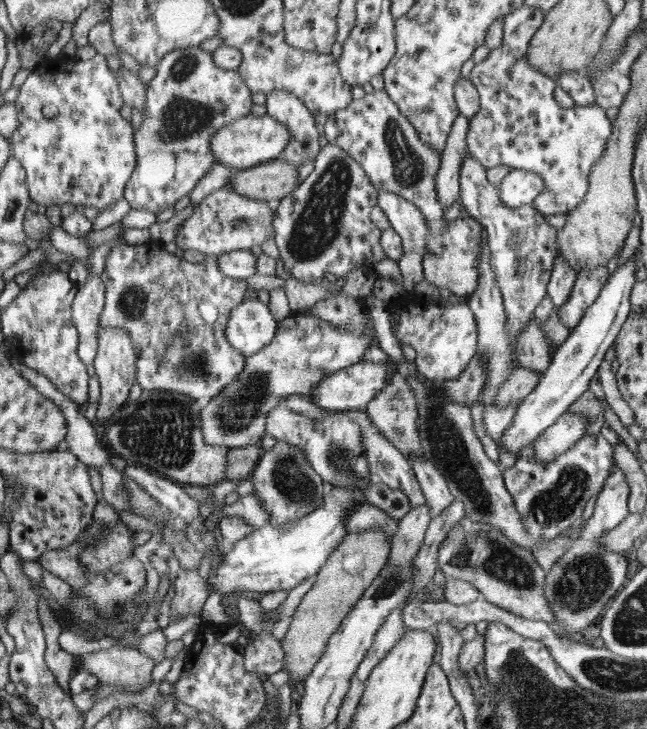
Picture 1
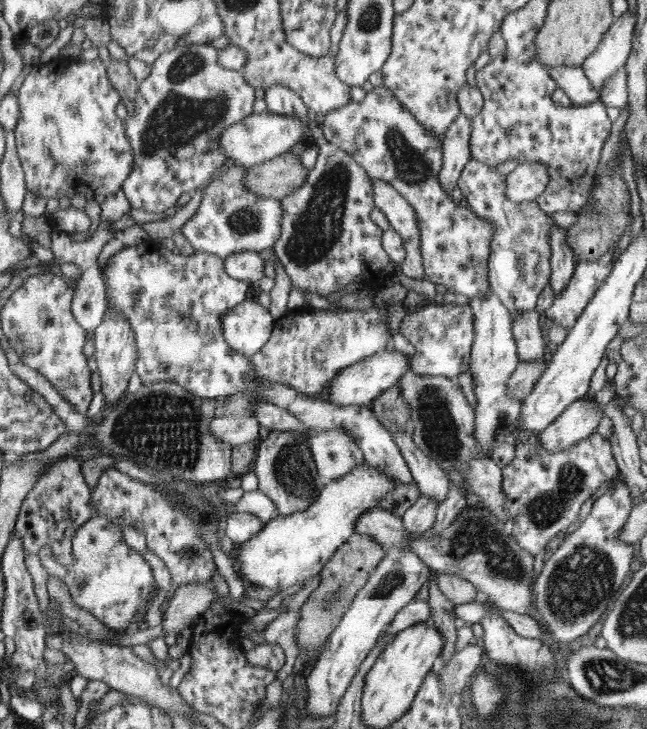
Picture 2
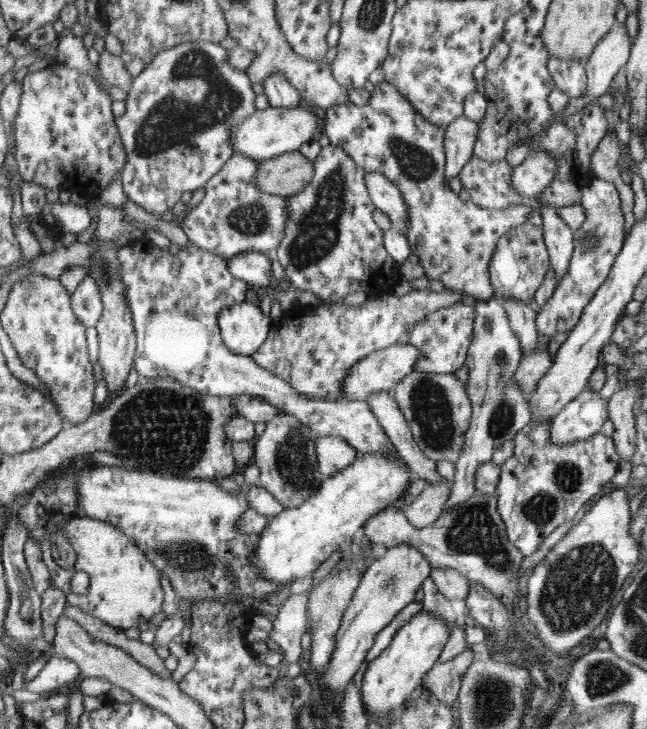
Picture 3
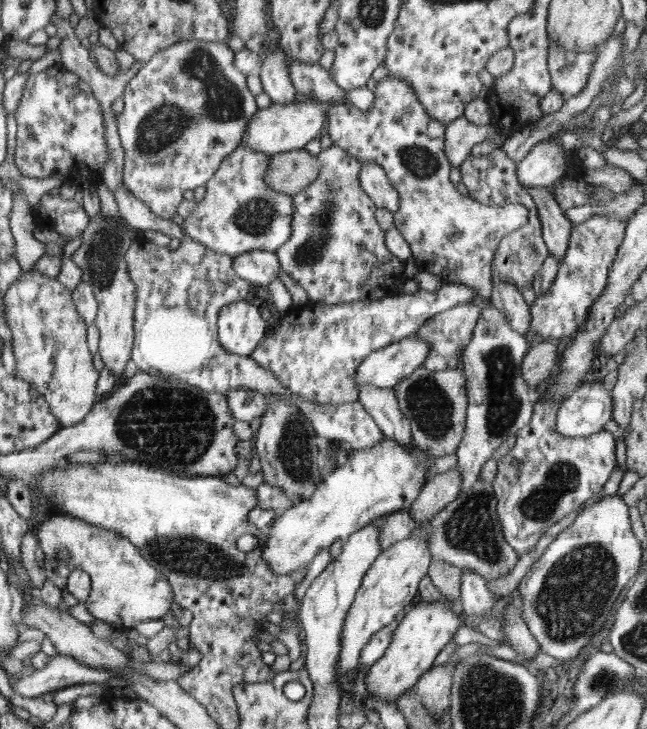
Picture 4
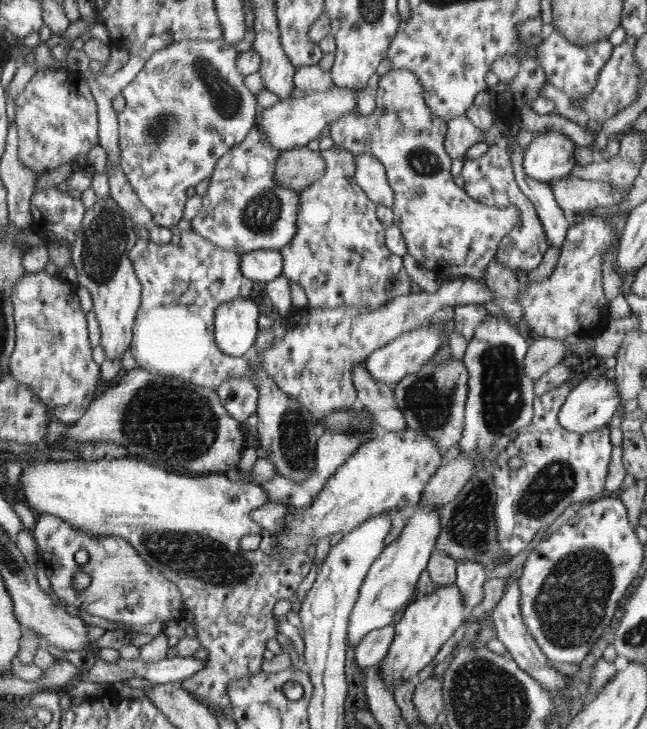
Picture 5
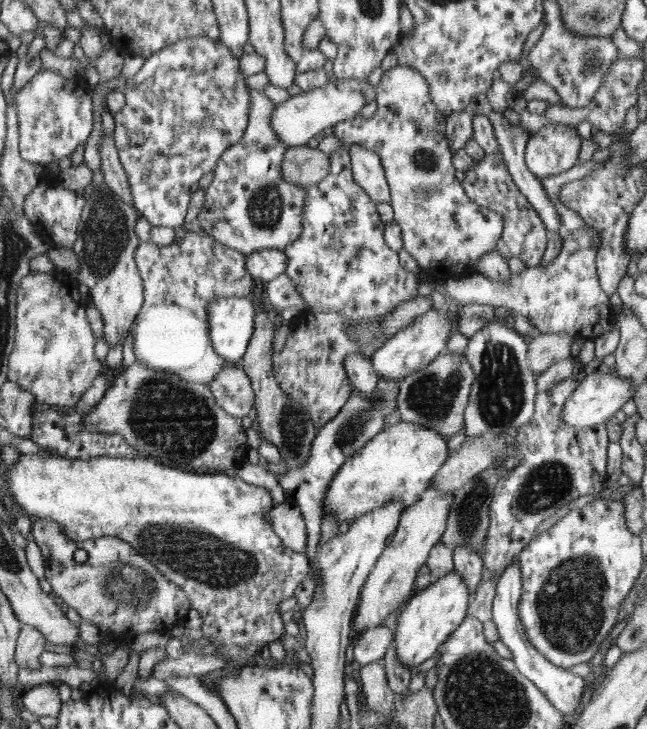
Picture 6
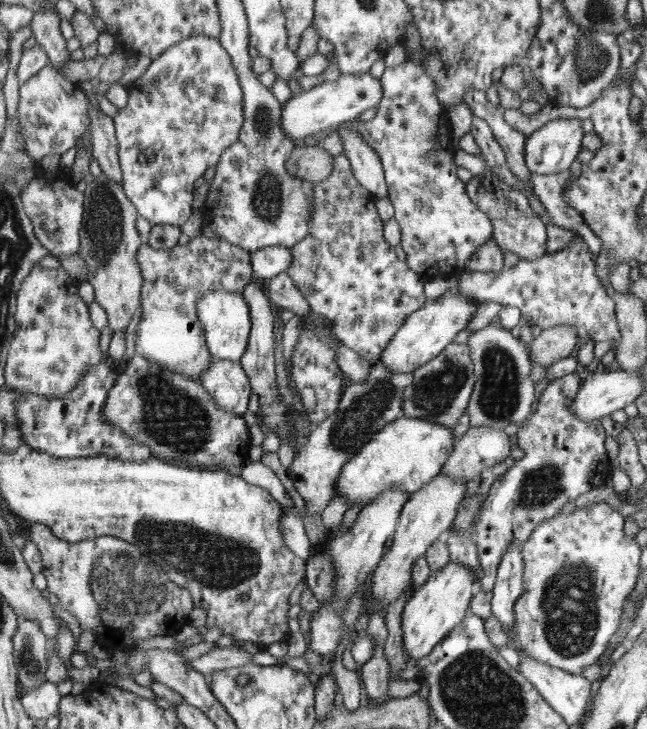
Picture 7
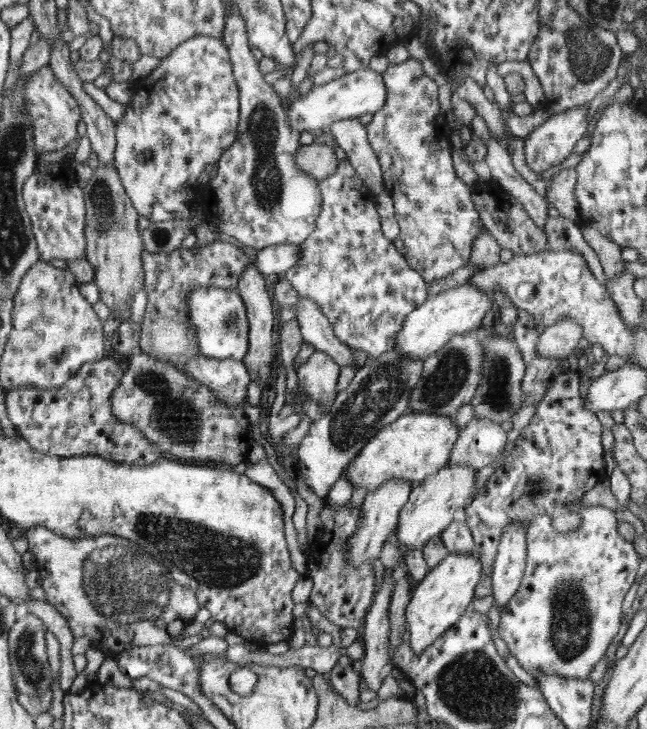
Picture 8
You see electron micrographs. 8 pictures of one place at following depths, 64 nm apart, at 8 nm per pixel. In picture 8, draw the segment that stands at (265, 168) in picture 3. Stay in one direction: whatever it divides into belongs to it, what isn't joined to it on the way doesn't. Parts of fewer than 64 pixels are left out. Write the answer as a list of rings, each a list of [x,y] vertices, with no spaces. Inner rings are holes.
[[[323,142],[301,145],[297,154],[294,155],[294,160],[302,172],[316,177],[319,182],[327,176],[333,175],[340,161],[336,158],[333,148]]]

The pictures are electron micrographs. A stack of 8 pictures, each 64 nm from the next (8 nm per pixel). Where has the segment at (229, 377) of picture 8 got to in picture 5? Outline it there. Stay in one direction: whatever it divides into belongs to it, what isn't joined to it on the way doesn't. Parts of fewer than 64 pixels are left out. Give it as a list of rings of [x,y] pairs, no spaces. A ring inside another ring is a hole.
[[[230,378],[215,390],[230,416],[235,420],[248,421],[254,412],[257,413],[261,391],[252,381],[246,378]]]

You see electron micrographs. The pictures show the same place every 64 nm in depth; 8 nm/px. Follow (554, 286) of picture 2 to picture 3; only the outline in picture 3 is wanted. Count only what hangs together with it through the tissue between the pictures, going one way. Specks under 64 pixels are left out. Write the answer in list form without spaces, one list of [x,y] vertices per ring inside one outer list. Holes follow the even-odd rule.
[[[540,202],[545,221],[545,244],[549,249],[549,266],[554,270],[556,283],[560,283],[570,269],[574,250],[574,235],[570,227],[558,216],[557,210]]]

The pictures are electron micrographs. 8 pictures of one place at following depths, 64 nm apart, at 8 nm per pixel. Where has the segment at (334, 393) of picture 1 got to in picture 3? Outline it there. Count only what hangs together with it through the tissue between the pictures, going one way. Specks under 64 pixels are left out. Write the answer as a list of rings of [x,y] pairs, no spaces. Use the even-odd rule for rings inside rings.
[[[408,342],[403,345],[394,344],[393,347],[374,352],[373,355],[366,356],[358,363],[345,380],[345,400],[366,401],[376,392],[392,391],[392,389],[414,370],[414,364],[418,361],[419,351]]]

